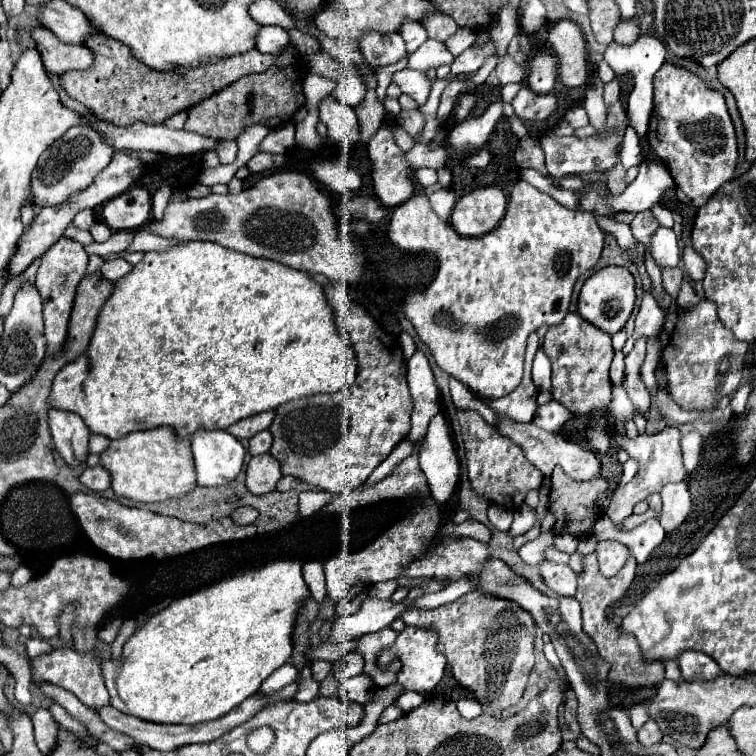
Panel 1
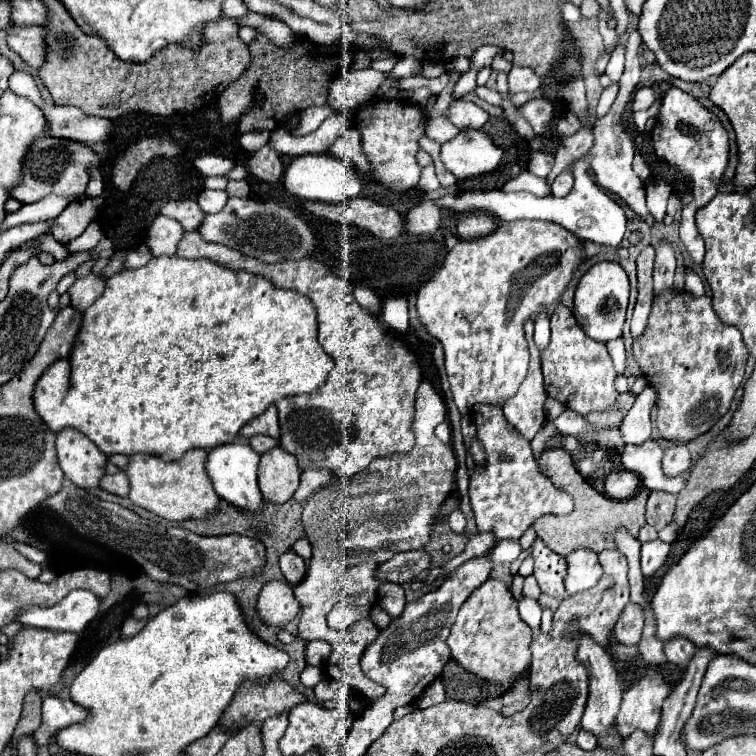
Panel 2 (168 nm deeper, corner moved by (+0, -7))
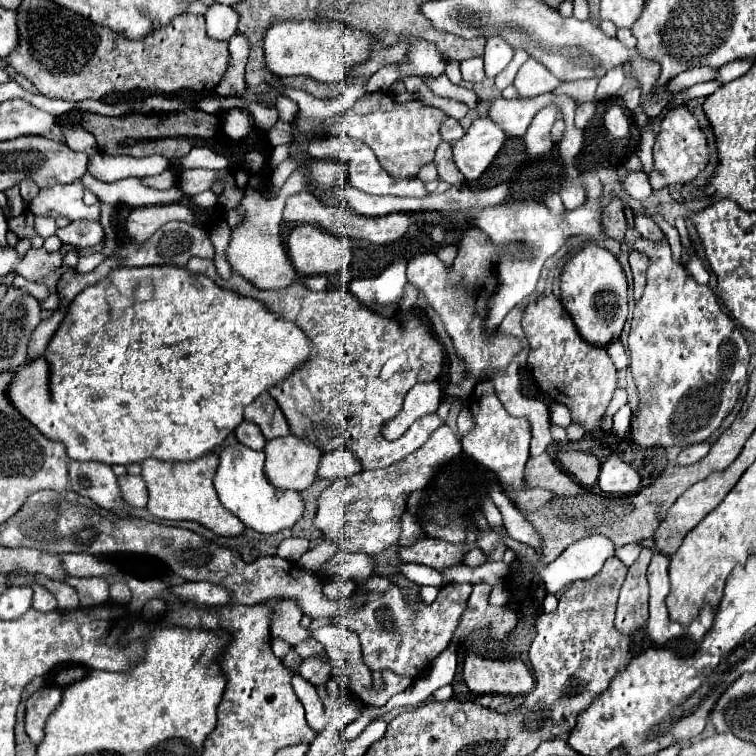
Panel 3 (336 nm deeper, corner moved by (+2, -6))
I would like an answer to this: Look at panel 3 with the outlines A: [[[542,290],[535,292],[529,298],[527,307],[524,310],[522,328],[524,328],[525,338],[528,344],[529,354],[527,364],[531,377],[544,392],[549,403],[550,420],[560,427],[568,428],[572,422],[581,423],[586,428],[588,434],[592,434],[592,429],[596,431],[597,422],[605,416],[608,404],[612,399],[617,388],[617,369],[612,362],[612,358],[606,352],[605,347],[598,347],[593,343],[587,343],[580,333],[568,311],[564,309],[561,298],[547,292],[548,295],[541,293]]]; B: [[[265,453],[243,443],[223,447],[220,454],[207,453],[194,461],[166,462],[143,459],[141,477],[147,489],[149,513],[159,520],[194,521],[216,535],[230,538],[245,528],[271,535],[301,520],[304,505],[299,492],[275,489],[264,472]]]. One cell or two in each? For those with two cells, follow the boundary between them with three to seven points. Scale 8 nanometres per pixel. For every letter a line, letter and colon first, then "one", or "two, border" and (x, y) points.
A: two, border (550, 402), (555, 401), (563, 404), (571, 413), (573, 421)
B: two, border (219, 455), (212, 484), (221, 504), (245, 527)

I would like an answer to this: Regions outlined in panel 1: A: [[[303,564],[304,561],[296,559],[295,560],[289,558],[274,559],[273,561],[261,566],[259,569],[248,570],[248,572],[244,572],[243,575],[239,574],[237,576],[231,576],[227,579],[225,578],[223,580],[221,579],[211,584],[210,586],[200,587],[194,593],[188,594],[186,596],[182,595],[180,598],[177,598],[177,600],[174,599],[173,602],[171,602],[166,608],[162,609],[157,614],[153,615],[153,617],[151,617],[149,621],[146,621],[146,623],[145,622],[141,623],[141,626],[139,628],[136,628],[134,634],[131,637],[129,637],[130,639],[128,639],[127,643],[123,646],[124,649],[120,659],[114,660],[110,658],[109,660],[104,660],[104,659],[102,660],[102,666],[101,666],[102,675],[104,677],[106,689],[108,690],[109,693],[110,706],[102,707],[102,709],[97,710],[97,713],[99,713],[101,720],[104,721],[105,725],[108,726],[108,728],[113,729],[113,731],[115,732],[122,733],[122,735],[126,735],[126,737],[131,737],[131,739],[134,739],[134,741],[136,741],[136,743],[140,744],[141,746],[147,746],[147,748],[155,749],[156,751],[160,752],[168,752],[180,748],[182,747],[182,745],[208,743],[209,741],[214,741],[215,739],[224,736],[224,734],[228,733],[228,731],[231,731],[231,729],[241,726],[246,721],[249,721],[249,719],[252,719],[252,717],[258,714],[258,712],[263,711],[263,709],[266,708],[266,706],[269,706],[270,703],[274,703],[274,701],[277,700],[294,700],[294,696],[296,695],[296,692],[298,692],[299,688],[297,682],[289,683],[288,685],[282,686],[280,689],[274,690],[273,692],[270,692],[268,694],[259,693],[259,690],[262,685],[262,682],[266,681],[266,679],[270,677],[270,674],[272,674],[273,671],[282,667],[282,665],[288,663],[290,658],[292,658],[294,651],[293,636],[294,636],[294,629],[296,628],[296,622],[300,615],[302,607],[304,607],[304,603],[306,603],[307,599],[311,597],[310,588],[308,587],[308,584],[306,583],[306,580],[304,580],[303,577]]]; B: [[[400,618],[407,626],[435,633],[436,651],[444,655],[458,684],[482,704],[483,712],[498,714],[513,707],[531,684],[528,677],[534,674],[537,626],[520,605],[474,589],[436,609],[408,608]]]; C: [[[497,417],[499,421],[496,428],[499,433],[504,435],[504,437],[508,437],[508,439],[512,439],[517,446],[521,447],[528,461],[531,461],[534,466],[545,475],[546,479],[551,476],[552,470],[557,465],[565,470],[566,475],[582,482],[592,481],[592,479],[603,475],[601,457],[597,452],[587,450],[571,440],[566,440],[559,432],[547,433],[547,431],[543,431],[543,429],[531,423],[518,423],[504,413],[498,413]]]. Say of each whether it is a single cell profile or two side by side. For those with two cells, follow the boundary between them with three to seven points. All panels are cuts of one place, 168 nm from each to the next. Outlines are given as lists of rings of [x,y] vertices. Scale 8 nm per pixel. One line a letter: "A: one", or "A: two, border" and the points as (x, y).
A: two, border (258, 692), (250, 694), (224, 714), (194, 724), (152, 722), (110, 706)
B: one
C: one

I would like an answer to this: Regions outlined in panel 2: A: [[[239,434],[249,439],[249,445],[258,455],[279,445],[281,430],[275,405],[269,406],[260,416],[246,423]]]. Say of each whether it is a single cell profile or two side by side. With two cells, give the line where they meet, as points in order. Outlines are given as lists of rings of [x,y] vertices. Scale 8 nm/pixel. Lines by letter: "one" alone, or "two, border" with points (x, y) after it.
A: two, border (248, 438), (255, 434), (265, 434), (274, 437), (278, 441)

